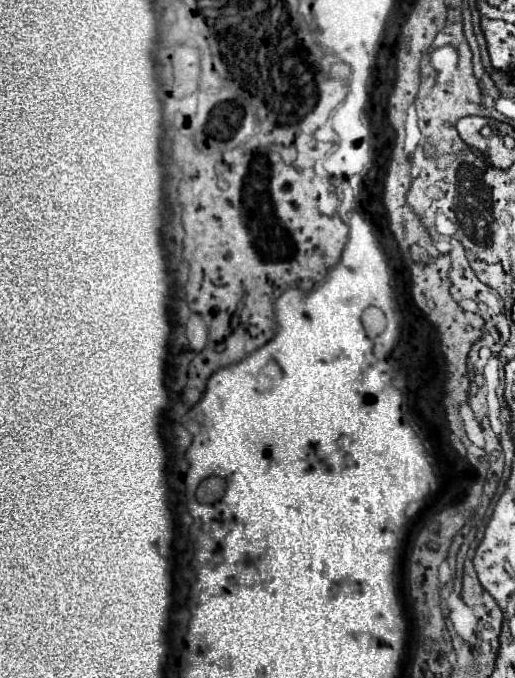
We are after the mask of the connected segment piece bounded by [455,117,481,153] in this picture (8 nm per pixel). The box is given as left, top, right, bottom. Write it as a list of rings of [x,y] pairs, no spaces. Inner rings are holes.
[[[465,117],[463,121],[459,121],[457,125],[457,131],[459,131],[459,137],[463,143],[475,147],[479,153],[481,153],[481,129],[469,129],[469,117]]]

